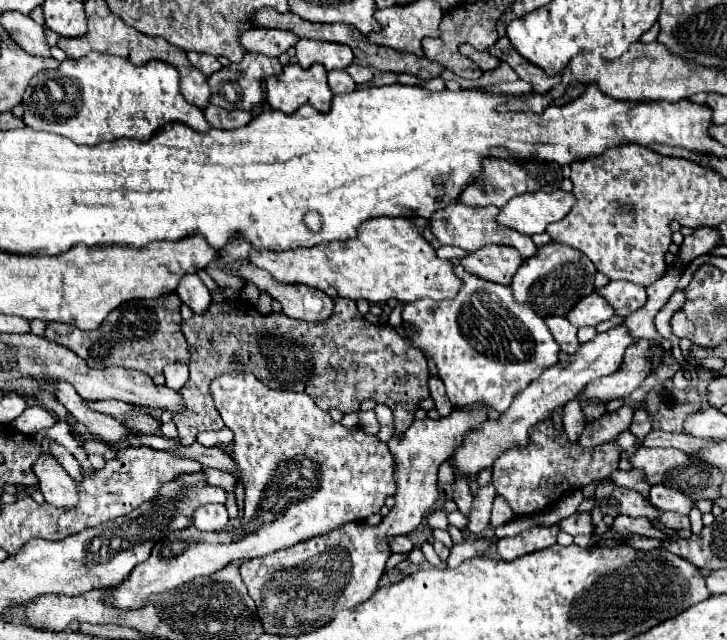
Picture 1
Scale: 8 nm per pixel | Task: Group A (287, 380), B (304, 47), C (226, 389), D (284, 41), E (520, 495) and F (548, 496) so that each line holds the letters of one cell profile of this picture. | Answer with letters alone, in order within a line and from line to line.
A
B
C
D
E F

